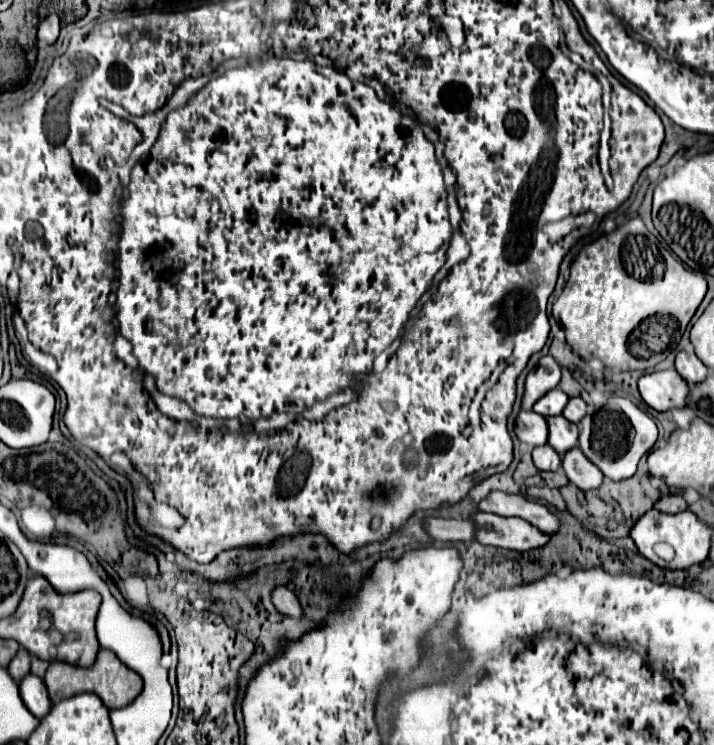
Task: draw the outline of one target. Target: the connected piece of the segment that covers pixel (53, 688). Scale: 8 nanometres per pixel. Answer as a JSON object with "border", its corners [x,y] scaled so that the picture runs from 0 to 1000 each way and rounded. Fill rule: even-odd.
{"border":[[[146,870],[137,875],[137,883],[126,897],[101,894],[101,891],[92,891],[92,889],[73,889],[64,899],[62,915],[64,915],[64,923],[67,923],[70,940],[76,945],[90,940],[90,937],[98,937],[104,932],[112,932],[112,929],[132,929],[143,937],[146,948],[154,950],[154,953],[182,945],[199,929],[199,910],[188,899],[174,894],[160,875],[146,872]]]}

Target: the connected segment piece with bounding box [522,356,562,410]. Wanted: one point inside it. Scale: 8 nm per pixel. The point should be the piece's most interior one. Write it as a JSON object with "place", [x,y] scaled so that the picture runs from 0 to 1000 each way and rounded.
{"place":[766,503]}

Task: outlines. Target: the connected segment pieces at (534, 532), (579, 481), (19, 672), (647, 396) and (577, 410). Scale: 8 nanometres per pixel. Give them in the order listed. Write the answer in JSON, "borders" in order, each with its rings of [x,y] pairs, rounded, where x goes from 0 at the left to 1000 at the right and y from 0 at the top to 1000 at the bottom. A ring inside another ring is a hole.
{"borders":[[[[669,687],[661,693],[661,698],[667,701],[669,728],[675,730],[737,741],[770,728],[768,717],[754,714],[754,709],[742,706],[731,695],[703,695],[695,690]]],[[[801,601],[793,607],[787,617],[787,628],[801,650],[807,650],[815,658],[832,658],[840,655],[846,647],[843,634],[815,609],[812,601]]],[[[28,870],[28,872],[22,875],[20,886],[11,891],[11,902],[14,902],[14,907],[17,907],[22,915],[42,902],[42,878],[39,878],[34,870]]],[[[924,497],[902,502],[894,510],[894,523],[899,537],[922,553],[958,545],[964,532],[964,518],[947,497]]],[[[798,534],[796,545],[790,548],[787,558],[804,569],[810,569],[815,564],[815,558],[821,558],[821,540],[815,534]]]]}

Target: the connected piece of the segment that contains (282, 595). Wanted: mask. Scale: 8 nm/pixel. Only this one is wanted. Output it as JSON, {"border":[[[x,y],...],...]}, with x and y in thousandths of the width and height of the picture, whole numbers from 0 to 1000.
{"border":[[[387,789],[381,795],[381,808],[392,824],[415,830],[415,832],[423,830],[423,813],[420,813],[415,797],[409,797],[403,789]]]}

